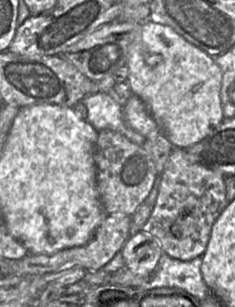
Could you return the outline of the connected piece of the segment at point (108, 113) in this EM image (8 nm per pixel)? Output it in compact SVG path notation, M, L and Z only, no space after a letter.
M108 93L86 95L81 102L86 106L87 121L97 130L109 129L126 136L131 142L142 145L144 136L133 130L123 116L123 107Z

